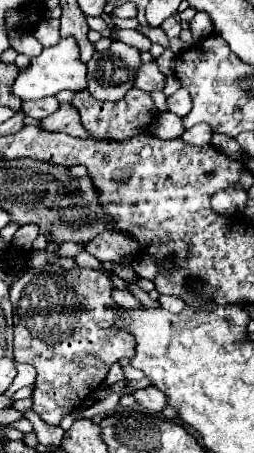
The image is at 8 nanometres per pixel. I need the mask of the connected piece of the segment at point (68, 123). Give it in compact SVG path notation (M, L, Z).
M61 103L59 111L49 115L47 119L41 121L41 125L45 131L61 131L79 139L93 139L93 135L83 127L81 119L79 119L79 111L75 111L75 107L71 103Z

